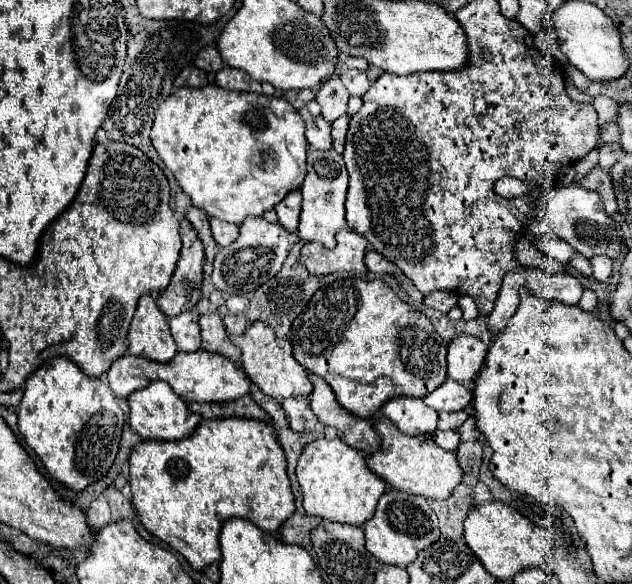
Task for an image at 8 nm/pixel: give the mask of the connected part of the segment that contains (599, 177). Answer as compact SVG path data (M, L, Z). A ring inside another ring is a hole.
M596 167L594 171L590 171L582 181L580 185L588 191L596 191L602 201L604 201L604 209L608 215L614 215L616 211L616 197L614 197L614 189L612 189L612 179L610 179L610 173L606 169L600 169Z

